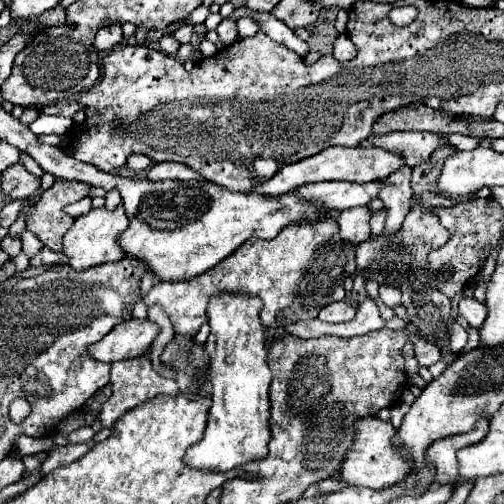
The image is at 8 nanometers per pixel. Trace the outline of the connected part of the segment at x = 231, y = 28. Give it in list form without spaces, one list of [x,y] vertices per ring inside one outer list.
[[[224,18],[224,20],[218,24],[216,32],[218,32],[218,38],[220,38],[220,42],[222,42],[224,46],[232,44],[232,42],[238,38],[238,32],[236,32],[236,22],[234,22],[232,18]]]

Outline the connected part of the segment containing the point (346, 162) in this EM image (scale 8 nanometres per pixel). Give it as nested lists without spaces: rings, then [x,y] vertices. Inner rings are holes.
[[[330,146],[310,158],[304,158],[300,162],[284,166],[272,180],[254,184],[252,192],[260,192],[266,196],[280,196],[286,194],[302,184],[314,184],[314,182],[326,182],[326,180],[346,180],[346,182],[372,182],[382,180],[390,174],[394,174],[398,168],[402,168],[406,162],[398,152],[386,152],[384,148],[344,148],[344,146]]]

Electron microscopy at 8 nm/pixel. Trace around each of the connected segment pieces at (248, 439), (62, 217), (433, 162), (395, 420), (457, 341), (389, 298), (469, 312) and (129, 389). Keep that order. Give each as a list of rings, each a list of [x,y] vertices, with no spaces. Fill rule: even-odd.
[[[218,294],[210,298],[208,304],[208,324],[210,324],[210,336],[206,340],[206,352],[210,356],[210,382],[212,382],[212,408],[208,412],[208,424],[204,438],[190,446],[184,464],[198,470],[210,470],[210,472],[228,472],[234,468],[240,468],[242,464],[248,464],[252,460],[262,460],[268,454],[268,442],[270,442],[270,368],[266,364],[268,352],[264,350],[264,336],[266,330],[260,322],[260,308],[262,302],[258,298],[248,296],[236,296],[236,294]]]
[[[58,178],[52,188],[40,194],[38,202],[28,208],[26,228],[34,232],[50,250],[62,250],[62,236],[72,226],[74,218],[64,212],[64,206],[88,194],[90,186],[84,182],[70,182]]]
[[[444,146],[444,148],[440,148],[440,150],[436,150],[436,152],[430,156],[428,162],[418,164],[416,168],[412,168],[412,190],[414,190],[414,194],[418,194],[420,190],[434,190],[444,160],[446,160],[450,154],[454,154],[454,152],[456,152],[456,148]]]
[[[406,403],[396,404],[390,408],[390,422],[394,424],[394,428],[398,428],[400,426],[400,422],[402,422],[402,418],[404,418],[404,414],[410,410],[410,406]]]
[[[454,322],[454,324],[452,324],[452,332],[450,332],[450,348],[452,348],[452,352],[458,354],[458,352],[464,348],[466,340],[468,340],[466,330],[464,330],[460,324]]]
[[[385,283],[379,287],[379,297],[384,300],[384,304],[394,306],[400,302],[400,290],[389,283]]]
[[[462,298],[458,308],[460,308],[460,314],[466,318],[466,322],[472,328],[480,328],[482,322],[486,320],[486,306],[474,298]]]
[[[138,356],[138,358],[130,358],[130,360],[118,360],[112,364],[110,370],[110,384],[112,384],[112,396],[104,402],[102,412],[100,412],[100,422],[104,428],[114,426],[114,422],[128,410],[132,410],[134,406],[142,404],[148,398],[154,398],[156,394],[168,394],[168,396],[176,396],[180,394],[178,384],[174,380],[162,378],[150,364],[148,358]]]

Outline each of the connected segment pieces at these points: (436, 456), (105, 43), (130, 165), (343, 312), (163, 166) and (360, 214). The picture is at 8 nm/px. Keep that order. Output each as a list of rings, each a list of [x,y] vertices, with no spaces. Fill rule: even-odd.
[[[488,418],[478,420],[476,428],[472,432],[466,434],[456,434],[456,436],[448,436],[442,440],[436,440],[430,448],[428,448],[428,462],[432,462],[436,466],[436,482],[440,484],[452,484],[458,482],[458,460],[456,460],[456,452],[464,446],[472,446],[476,442],[480,442],[488,432]]]
[[[112,24],[112,26],[104,26],[104,28],[98,30],[94,46],[98,50],[112,50],[122,40],[124,40],[124,36],[122,36],[122,24]]]
[[[132,154],[128,158],[128,162],[126,162],[126,168],[132,170],[132,172],[144,172],[150,166],[152,166],[152,160],[148,156],[144,156],[144,154]]]
[[[344,300],[342,302],[332,302],[328,304],[326,308],[320,310],[318,318],[324,320],[324,322],[334,322],[334,324],[340,324],[340,322],[348,322],[356,316],[356,310],[352,310],[350,304],[346,304]]]
[[[158,162],[150,168],[150,172],[146,172],[146,178],[148,180],[198,180],[202,176],[186,164]]]
[[[350,208],[342,210],[338,216],[340,236],[344,240],[350,240],[354,246],[366,242],[370,238],[370,210],[368,208]]]

